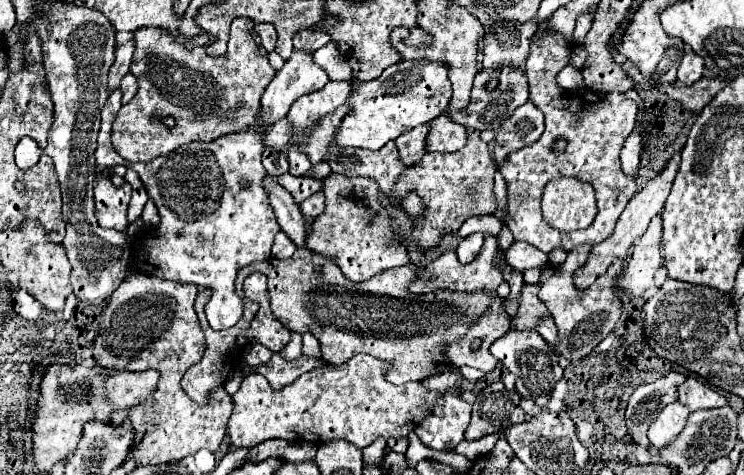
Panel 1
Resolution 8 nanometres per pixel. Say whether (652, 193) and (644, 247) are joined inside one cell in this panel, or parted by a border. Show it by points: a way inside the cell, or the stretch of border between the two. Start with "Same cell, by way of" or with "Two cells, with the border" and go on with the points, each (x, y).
Two cells, with the border (632, 246), (646, 232), (646, 229), (649, 227), (649, 224), (651, 223), (651, 220), (658, 213), (662, 213)

